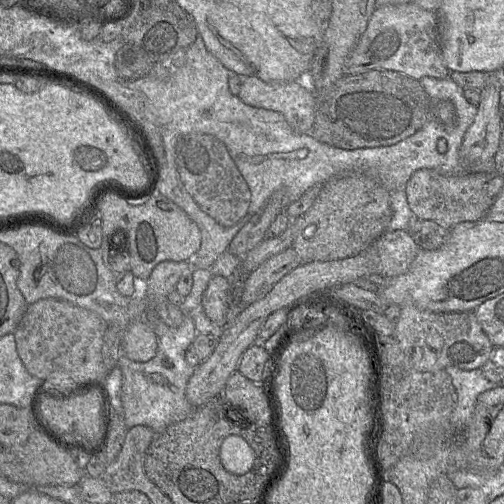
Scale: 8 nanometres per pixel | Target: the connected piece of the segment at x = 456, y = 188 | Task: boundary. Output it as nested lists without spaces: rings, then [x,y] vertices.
[[[419,169],[405,185],[408,205],[419,220],[432,220],[451,229],[461,222],[472,222],[486,215],[495,199],[486,193],[486,183],[492,175],[462,172],[442,175],[431,169]]]

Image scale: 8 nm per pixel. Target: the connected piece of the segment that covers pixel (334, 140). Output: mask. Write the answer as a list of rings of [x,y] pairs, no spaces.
[[[392,70],[344,75],[331,86],[316,92],[315,103],[312,136],[320,142],[347,150],[396,144],[416,133],[433,116],[432,104],[419,80]]]

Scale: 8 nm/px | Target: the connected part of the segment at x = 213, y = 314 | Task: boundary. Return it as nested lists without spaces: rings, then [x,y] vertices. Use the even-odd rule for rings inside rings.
[[[212,276],[202,297],[201,309],[219,327],[226,326],[229,305],[229,280],[223,276]]]

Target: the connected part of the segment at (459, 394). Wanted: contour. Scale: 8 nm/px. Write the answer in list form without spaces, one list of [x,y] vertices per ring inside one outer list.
[[[455,366],[444,369],[456,390],[456,405],[450,415],[450,427],[464,425],[473,415],[478,396],[498,384],[490,381],[482,369],[463,370]]]

